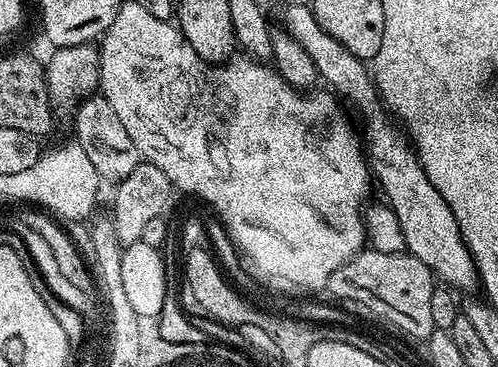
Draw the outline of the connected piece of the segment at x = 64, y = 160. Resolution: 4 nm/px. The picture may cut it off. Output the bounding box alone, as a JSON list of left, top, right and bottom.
[18,140,101,222]

